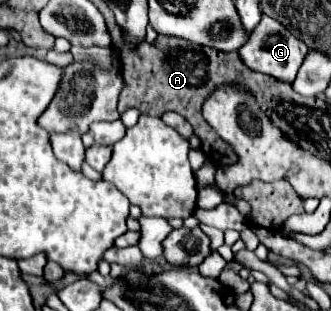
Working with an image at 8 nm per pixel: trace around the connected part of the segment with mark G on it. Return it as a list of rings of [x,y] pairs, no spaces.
[[[262,16],[260,24],[252,30],[248,42],[242,46],[242,50],[238,50],[238,54],[242,56],[242,60],[246,62],[246,66],[250,66],[256,72],[264,72],[270,74],[278,80],[286,80],[286,82],[294,82],[298,68],[304,60],[304,56],[308,54],[308,46],[298,40],[286,26],[282,26],[278,20],[270,18],[270,16]]]

